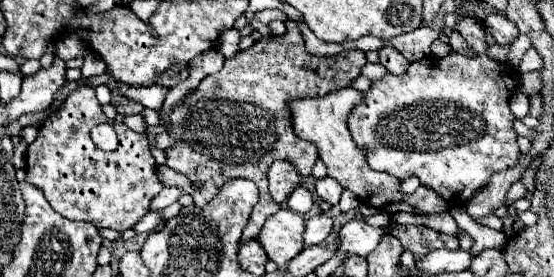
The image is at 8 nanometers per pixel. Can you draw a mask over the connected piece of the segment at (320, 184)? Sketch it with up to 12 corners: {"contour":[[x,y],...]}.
{"contour":[[333,177],[317,179],[315,191],[337,205],[343,187]]}

